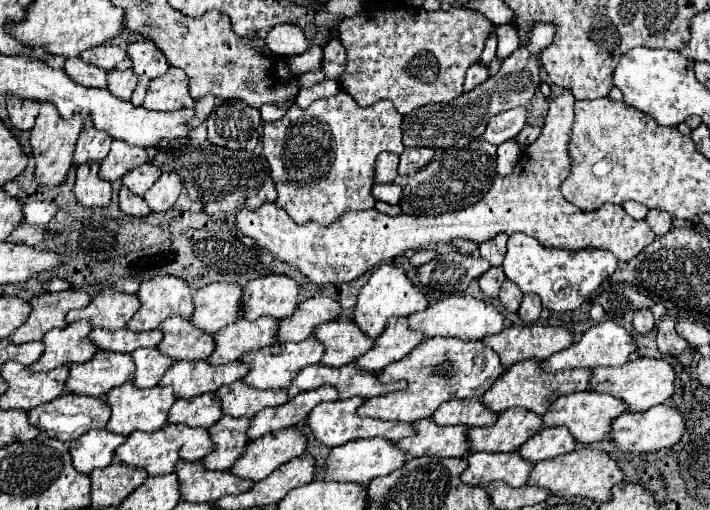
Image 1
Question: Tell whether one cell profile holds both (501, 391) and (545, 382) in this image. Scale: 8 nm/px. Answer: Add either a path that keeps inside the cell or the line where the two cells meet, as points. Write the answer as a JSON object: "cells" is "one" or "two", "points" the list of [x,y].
{"cells":"one","points":[[523,401]]}

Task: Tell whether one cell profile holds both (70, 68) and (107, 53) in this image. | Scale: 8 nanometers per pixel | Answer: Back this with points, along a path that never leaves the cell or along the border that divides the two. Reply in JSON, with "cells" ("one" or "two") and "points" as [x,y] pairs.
{"cells":"two","points":[[80,56],[81,59],[84,59],[87,63],[90,63],[91,65],[94,65],[98,68],[106,69],[108,72]]}

